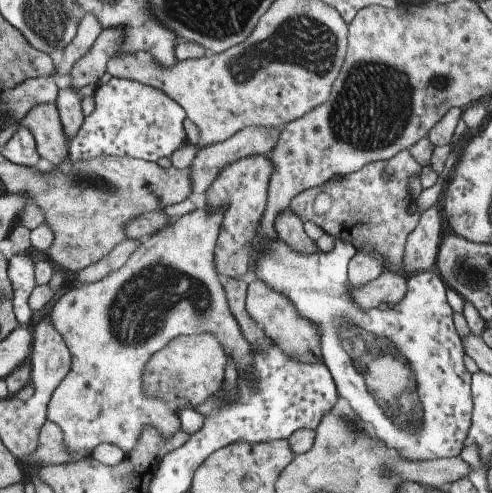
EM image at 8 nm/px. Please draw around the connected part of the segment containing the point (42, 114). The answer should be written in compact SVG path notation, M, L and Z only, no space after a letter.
M55 103L33 106L18 123L32 133L40 158L46 158L55 166L64 162L68 138Z

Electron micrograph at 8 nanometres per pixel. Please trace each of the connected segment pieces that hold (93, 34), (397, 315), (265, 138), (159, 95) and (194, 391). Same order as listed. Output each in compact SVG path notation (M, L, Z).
M88 13L84 15L72 42L65 46L62 60L58 68L55 67L53 77L57 77L59 80L60 76L68 74L73 64L92 48L102 30L103 26L93 14Z
M257 234L253 241L253 258L251 266L254 266L255 274L258 279L268 283L273 289L285 294L287 299L299 310L302 316L310 319L318 328L321 334L321 351L323 364L328 367L333 381L337 388L338 396L346 398L352 410L357 414L360 422L369 428L376 439L384 443L389 449L397 452L408 461L432 461L446 457L457 457L465 447L465 441L472 424L473 398L471 393L471 374L464 364L463 342L454 328L453 310L447 301L446 286L439 274L433 271L416 273L407 278L407 291L404 298L400 299L393 308L386 310L368 309L364 311L351 299L351 294L347 289L348 265L350 259L356 254L357 250L350 243L335 241L334 250L331 253L314 253L305 255L294 252L289 245L284 244L278 238L270 241L260 239Z
M252 125L244 127L233 134L230 138L219 143L197 147L195 157L189 166L189 177L191 180L191 193L188 198L193 200L197 207L205 204L205 192L211 182L218 176L220 170L225 166L236 162L244 157L252 155L269 155L274 150L282 130L277 128L263 127L262 125Z
M112 77L107 84L97 87L94 100L95 110L89 116L84 117L80 130L68 144L72 163L108 155L136 157L156 163L158 158L170 158L175 150L184 148L189 143L182 126L186 118L185 110L160 89L139 83L134 79Z
M213 334L180 335L143 366L143 393L159 398L179 416L181 410L196 409L221 390L226 367L227 354Z

